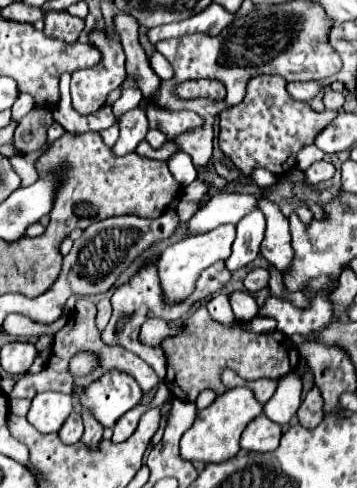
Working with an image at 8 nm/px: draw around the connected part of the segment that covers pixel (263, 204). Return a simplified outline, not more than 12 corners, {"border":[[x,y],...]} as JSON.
{"border":[[260,200],[266,236],[260,252],[280,274],[294,258],[288,220],[278,204]]}

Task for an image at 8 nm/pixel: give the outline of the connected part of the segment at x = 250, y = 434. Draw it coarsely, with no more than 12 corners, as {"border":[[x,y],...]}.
{"border":[[262,414],[246,426],[240,446],[250,452],[276,450],[280,424]]}

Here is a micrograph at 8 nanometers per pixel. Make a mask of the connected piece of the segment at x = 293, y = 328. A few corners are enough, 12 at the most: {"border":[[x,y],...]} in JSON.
{"border":[[268,296],[260,314],[276,318],[286,336],[314,334],[334,322],[326,296],[298,310]]}

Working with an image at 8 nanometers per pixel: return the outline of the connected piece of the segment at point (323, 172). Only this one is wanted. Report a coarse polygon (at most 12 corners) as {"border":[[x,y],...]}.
{"border":[[328,160],[314,162],[306,170],[310,184],[326,182],[334,176]]}

